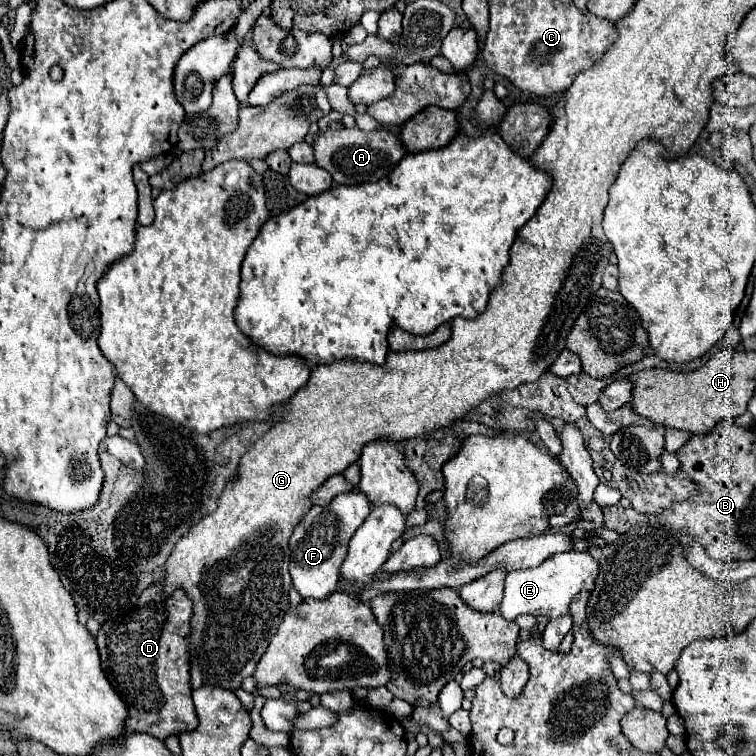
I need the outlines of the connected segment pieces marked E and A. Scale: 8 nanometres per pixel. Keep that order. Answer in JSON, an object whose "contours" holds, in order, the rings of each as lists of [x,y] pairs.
{"contours":[[[[565,551],[557,553],[549,559],[545,559],[541,565],[531,567],[531,569],[519,569],[511,571],[507,581],[505,581],[505,593],[503,601],[499,605],[499,613],[513,621],[519,615],[547,615],[551,619],[567,615],[569,613],[569,603],[575,599],[579,591],[591,591],[595,587],[595,577],[599,571],[599,563],[585,551]]],[[[359,127],[327,129],[319,133],[313,141],[313,151],[315,151],[315,163],[321,169],[329,171],[333,181],[341,185],[359,185],[359,183],[383,179],[405,155],[405,149],[401,147],[399,137],[393,131],[387,131],[387,129],[363,131]]]]}

